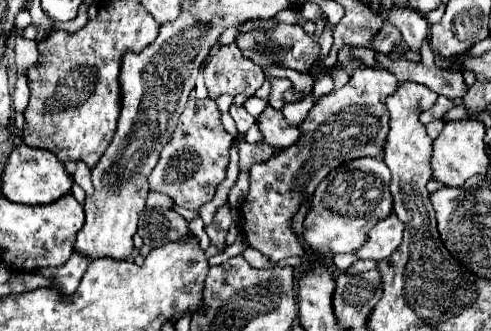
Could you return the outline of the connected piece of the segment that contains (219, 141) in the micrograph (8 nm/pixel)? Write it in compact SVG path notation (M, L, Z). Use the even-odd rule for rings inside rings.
M189 99L185 111L179 117L179 125L173 139L161 149L159 163L149 175L151 191L169 195L177 205L185 209L199 209L213 199L217 185L225 179L229 163L229 149L233 135L221 125L221 111L213 99Z

